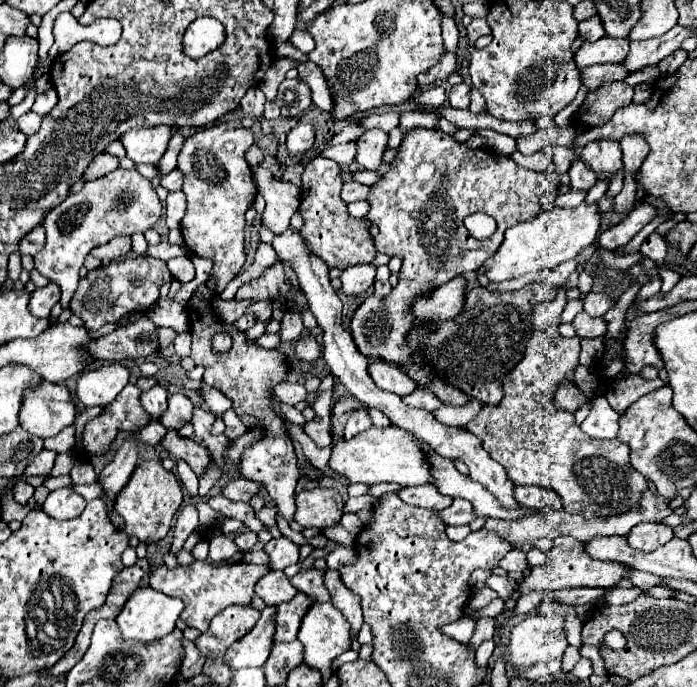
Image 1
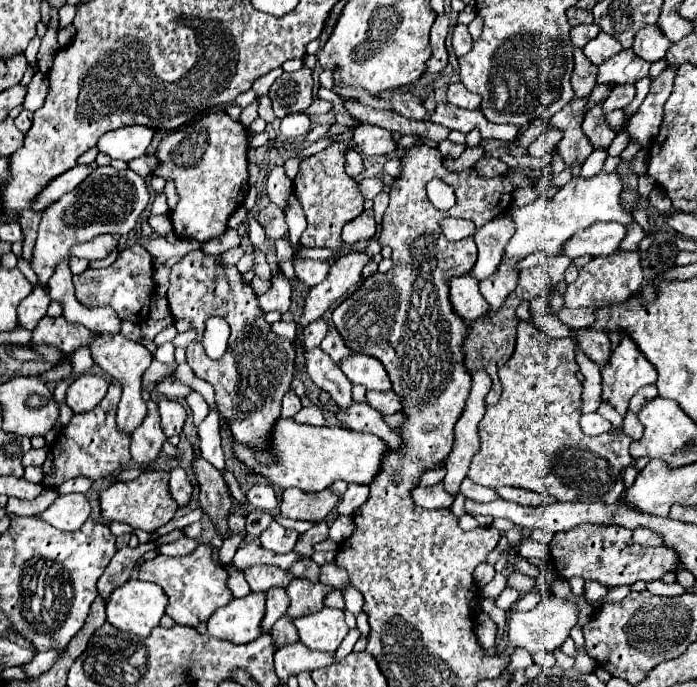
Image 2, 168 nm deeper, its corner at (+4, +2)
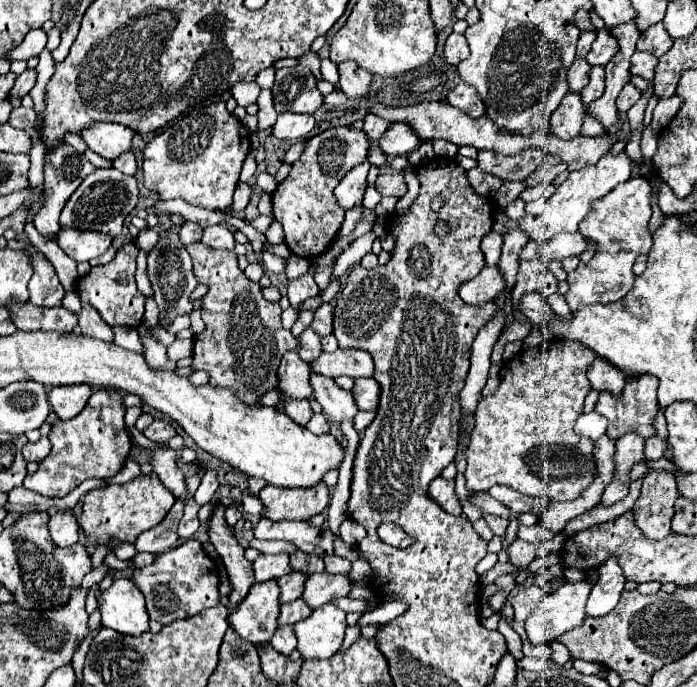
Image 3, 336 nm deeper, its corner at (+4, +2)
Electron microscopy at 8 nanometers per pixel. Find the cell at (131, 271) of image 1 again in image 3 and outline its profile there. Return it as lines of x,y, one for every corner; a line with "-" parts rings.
126,244
116,252
116,258
110,264
96,266
86,276
82,276
78,280
80,302
96,308
98,314
102,316
102,320
110,326
138,328
142,324
146,296
136,288
136,280
134,280
136,256
138,256
138,246
136,244

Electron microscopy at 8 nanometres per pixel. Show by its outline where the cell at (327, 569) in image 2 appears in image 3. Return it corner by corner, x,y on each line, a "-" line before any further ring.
326,556
324,564
326,564
326,572
328,574
342,574
342,576
348,576
350,574
350,566
352,566
350,560
340,558
340,556

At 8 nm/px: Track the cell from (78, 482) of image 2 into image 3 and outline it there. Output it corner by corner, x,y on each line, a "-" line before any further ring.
127,459
122,470
120,470
116,476
104,480
103,486
108,484
123,484
133,480
140,474
140,465
131,459

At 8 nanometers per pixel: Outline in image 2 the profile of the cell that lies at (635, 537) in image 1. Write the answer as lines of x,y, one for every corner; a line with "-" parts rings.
636,528
634,530
634,542
640,546
660,546
660,544
664,544
664,538
662,538
662,534
658,534
654,530

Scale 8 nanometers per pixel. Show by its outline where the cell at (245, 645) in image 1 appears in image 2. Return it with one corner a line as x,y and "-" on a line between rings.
274,586
274,590
266,592
266,596
268,596
268,600
266,600
266,616
264,616
264,620
262,620
262,632
264,632
264,634
270,632
270,628
274,626
274,622
276,622
282,614
286,614
286,610
288,610
288,606
290,606
290,602
288,602
288,598
286,598
286,588
276,588
276,586

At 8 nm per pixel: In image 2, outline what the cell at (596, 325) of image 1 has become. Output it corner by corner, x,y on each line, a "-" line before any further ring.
584,328
584,330
578,330
578,342
580,342
580,348
584,350
584,354
596,362
600,368
608,364
610,360
610,338
606,332
598,332
598,330
590,330
590,328

